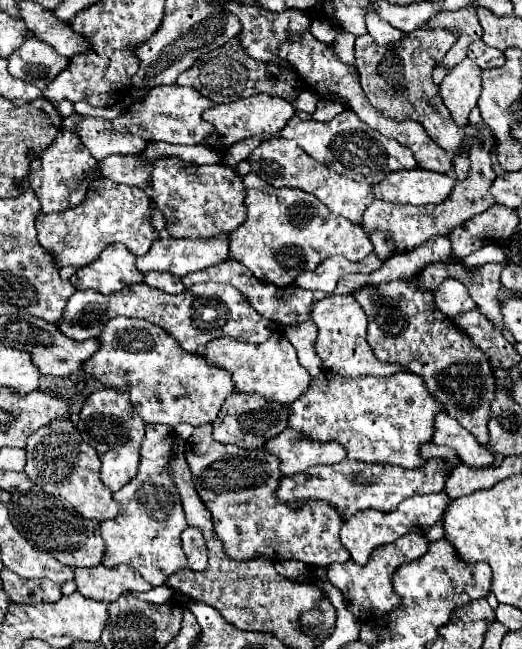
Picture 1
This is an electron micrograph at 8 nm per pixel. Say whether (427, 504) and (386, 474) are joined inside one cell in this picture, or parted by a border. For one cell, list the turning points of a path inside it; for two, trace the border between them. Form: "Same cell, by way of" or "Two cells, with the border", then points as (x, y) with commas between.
Two cells, with the border (368, 510), (389, 513), (396, 510), (402, 501), (408, 500), (410, 497), (439, 493), (441, 490), (445, 490)

